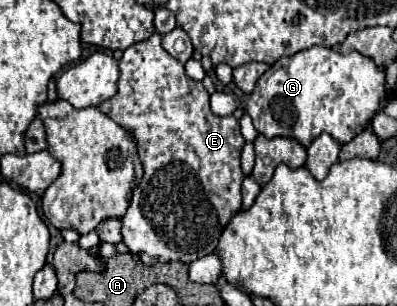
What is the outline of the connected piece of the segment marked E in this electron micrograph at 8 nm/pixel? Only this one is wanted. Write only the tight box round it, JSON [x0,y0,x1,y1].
[98,33,246,265]

